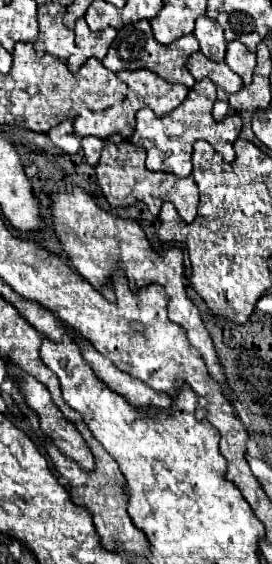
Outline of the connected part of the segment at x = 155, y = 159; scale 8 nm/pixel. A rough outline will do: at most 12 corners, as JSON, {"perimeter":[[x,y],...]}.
{"perimeter":[[196,82],[168,116],[136,112],[128,138],[152,172],[186,178],[192,144],[234,160],[240,116],[212,118],[214,86]]}

